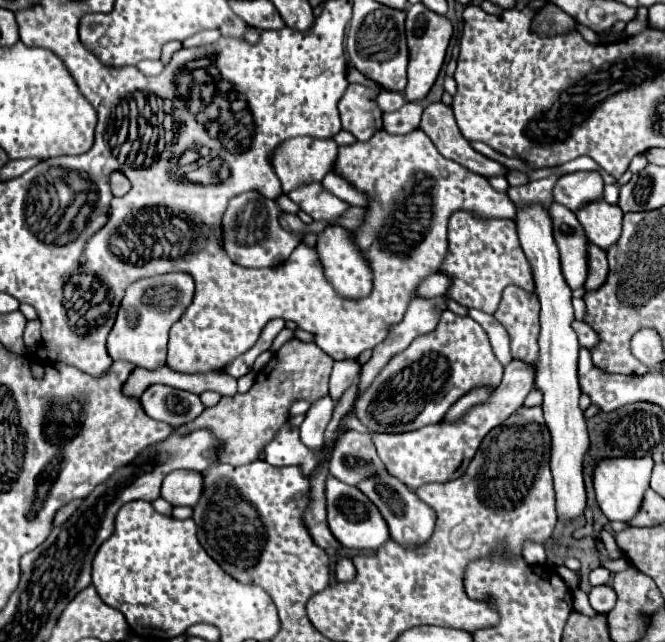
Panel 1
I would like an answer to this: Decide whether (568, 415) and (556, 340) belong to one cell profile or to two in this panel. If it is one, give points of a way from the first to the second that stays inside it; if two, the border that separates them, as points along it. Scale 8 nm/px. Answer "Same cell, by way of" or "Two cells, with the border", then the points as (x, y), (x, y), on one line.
Same cell, by way of (561, 379)

